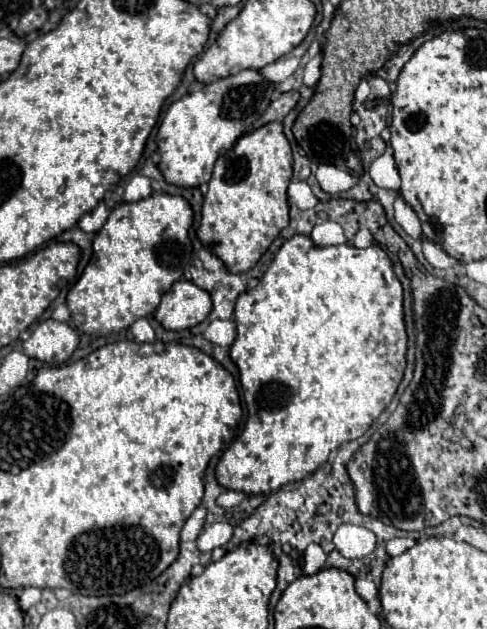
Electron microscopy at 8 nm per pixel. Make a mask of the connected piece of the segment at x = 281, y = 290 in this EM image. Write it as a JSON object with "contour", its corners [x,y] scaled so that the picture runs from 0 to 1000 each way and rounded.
{"contour":[[[602,375],[585,382],[585,388],[573,394],[569,407],[552,420],[548,432],[532,445],[532,452],[503,467],[495,467],[483,480],[483,499],[478,512],[487,518],[487,537],[474,547],[470,566],[478,579],[491,585],[491,604],[499,617],[499,633],[507,645],[507,671],[499,677],[499,687],[478,700],[478,706],[454,722],[446,741],[441,741],[441,760],[446,766],[483,782],[499,785],[540,785],[552,789],[581,776],[585,769],[610,766],[643,754],[692,709],[729,700],[745,693],[758,677],[778,665],[778,658],[799,645],[832,588],[832,560],[836,560],[836,531],[832,531],[832,512],[828,512],[828,458],[807,432],[807,420],[795,410],[795,404],[778,391],[758,394],[725,394],[717,388],[700,391],[671,391],[671,394],[647,394],[630,375]]]}

